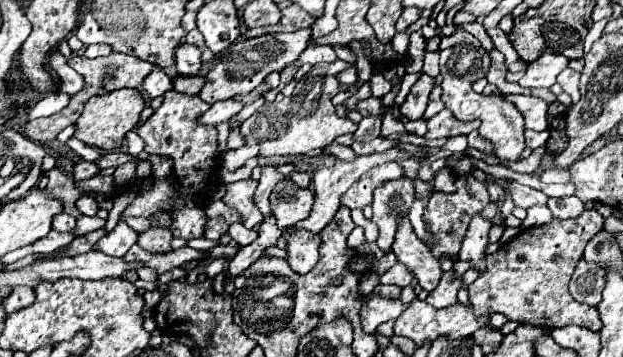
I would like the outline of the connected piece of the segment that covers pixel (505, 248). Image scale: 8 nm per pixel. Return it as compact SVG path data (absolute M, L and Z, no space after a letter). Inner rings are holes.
M584 211L576 219L552 219L546 225L530 227L504 243L496 253L488 255L488 271L480 275L470 287L470 303L478 315L502 313L510 321L530 323L538 327L580 325L590 331L600 331L602 321L598 309L576 303L568 293L568 281L578 265L586 243L602 229L604 219L598 211Z

